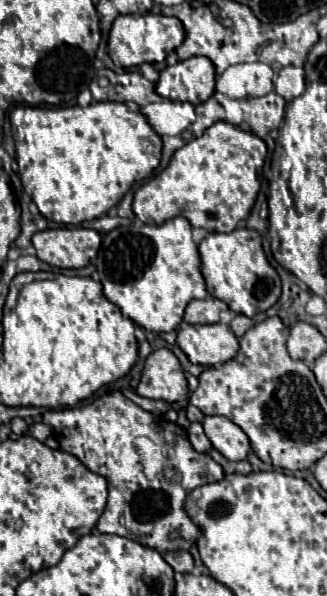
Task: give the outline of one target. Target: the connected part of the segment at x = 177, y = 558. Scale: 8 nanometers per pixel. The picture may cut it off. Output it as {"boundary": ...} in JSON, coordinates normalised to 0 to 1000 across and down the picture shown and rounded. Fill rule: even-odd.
{"boundary":[[[547,923],[547,926],[511,926],[505,933],[505,943],[535,956],[535,960],[590,960],[590,933],[584,926],[566,926],[566,923]]]}

